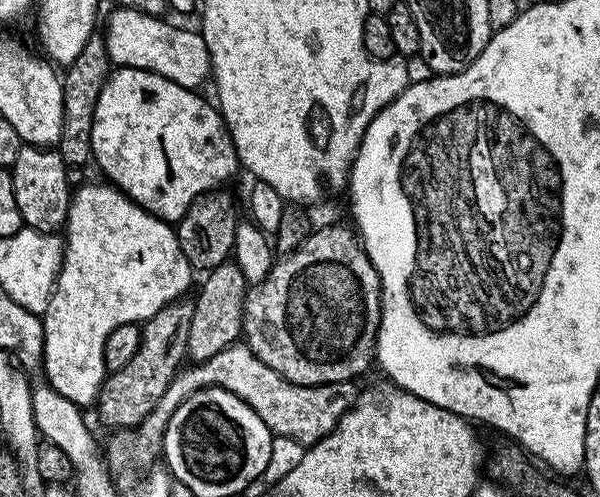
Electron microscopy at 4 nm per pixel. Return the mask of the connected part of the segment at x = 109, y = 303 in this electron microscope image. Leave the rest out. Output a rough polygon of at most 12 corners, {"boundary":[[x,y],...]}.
{"boundary":[[110,184],[67,213],[42,373],[80,408],[105,340],[184,297],[172,223]]}

